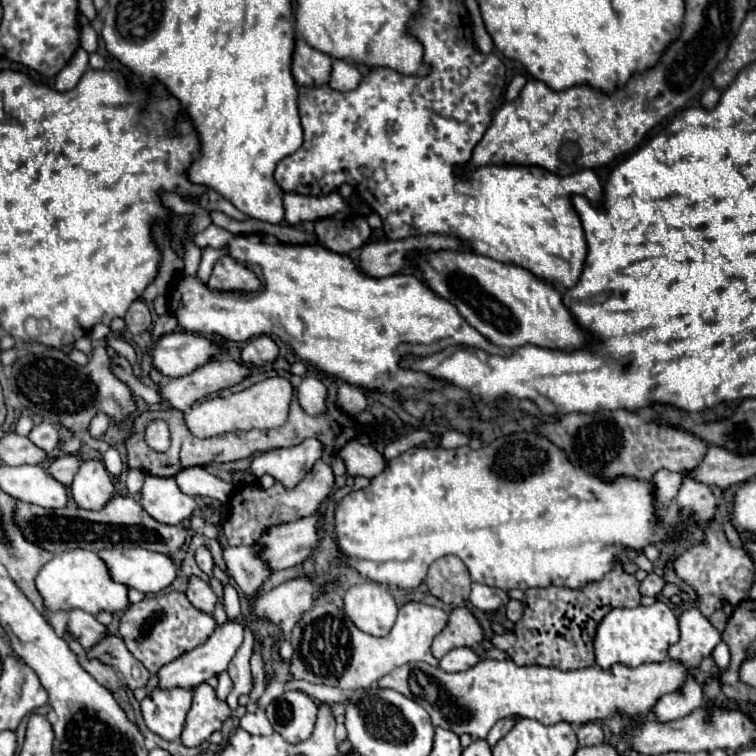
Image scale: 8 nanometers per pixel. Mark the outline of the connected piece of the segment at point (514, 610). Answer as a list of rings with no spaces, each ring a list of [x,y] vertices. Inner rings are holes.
[[[510,599],[508,603],[506,603],[506,617],[514,623],[514,621],[518,621],[518,617],[522,617],[522,603],[520,601],[514,601],[514,599]]]

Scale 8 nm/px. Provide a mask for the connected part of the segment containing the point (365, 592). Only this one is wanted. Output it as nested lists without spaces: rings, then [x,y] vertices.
[[[364,581],[346,591],[344,611],[354,625],[358,625],[358,629],[382,637],[392,629],[398,609],[386,585]]]

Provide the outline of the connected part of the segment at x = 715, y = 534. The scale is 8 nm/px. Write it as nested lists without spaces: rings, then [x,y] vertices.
[[[712,521],[704,527],[704,539],[694,547],[686,549],[672,563],[676,575],[690,585],[698,595],[698,609],[704,617],[710,617],[714,611],[722,609],[724,603],[738,605],[748,599],[750,587],[754,583],[754,563],[750,555],[742,547],[734,547],[728,543],[724,529],[718,521]]]

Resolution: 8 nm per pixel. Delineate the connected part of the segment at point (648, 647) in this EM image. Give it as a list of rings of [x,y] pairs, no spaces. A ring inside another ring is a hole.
[[[656,601],[650,607],[632,607],[632,609],[612,609],[598,625],[594,635],[594,655],[596,665],[608,669],[614,663],[628,667],[638,667],[642,663],[658,663],[668,659],[668,647],[678,641],[678,619],[670,607],[662,601]]]

